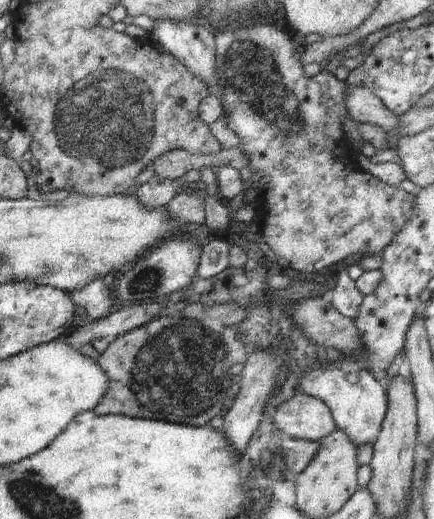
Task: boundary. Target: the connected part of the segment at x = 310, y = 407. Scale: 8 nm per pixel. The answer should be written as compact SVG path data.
M299 391L276 407L272 424L285 437L306 442L318 442L337 428L322 400Z

